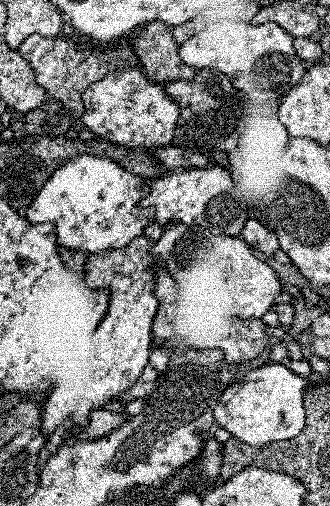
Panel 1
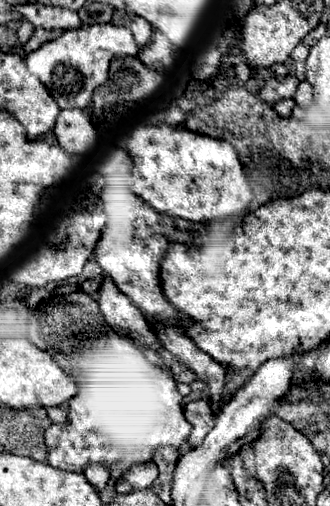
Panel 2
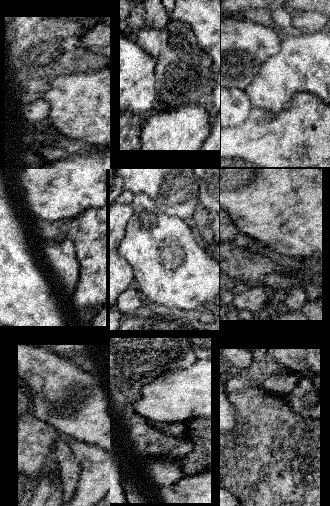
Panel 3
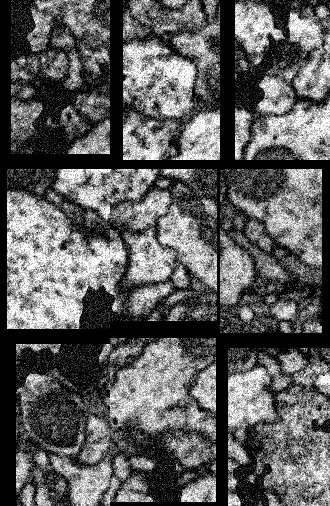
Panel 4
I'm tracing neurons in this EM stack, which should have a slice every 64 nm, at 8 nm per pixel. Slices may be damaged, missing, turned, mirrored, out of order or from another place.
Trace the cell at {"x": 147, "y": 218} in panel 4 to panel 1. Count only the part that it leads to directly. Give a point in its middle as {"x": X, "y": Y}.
{"x": 108, "y": 363}

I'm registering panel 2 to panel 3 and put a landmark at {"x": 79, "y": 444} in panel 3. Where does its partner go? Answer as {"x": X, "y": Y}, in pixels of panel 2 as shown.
{"x": 236, "y": 457}

